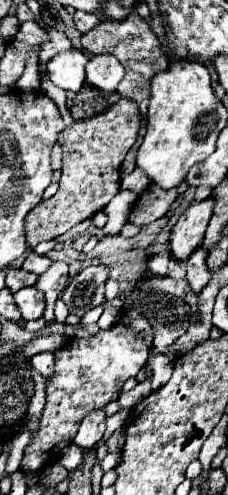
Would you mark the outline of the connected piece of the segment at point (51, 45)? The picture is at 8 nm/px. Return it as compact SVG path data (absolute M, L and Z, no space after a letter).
M52 30L52 32L50 32L50 40L44 44L44 48L42 46L40 51L38 67L44 70L46 64L48 64L48 60L50 60L54 54L58 54L58 52L62 52L62 50L70 50L70 48L72 48L70 40L68 40L62 32Z

